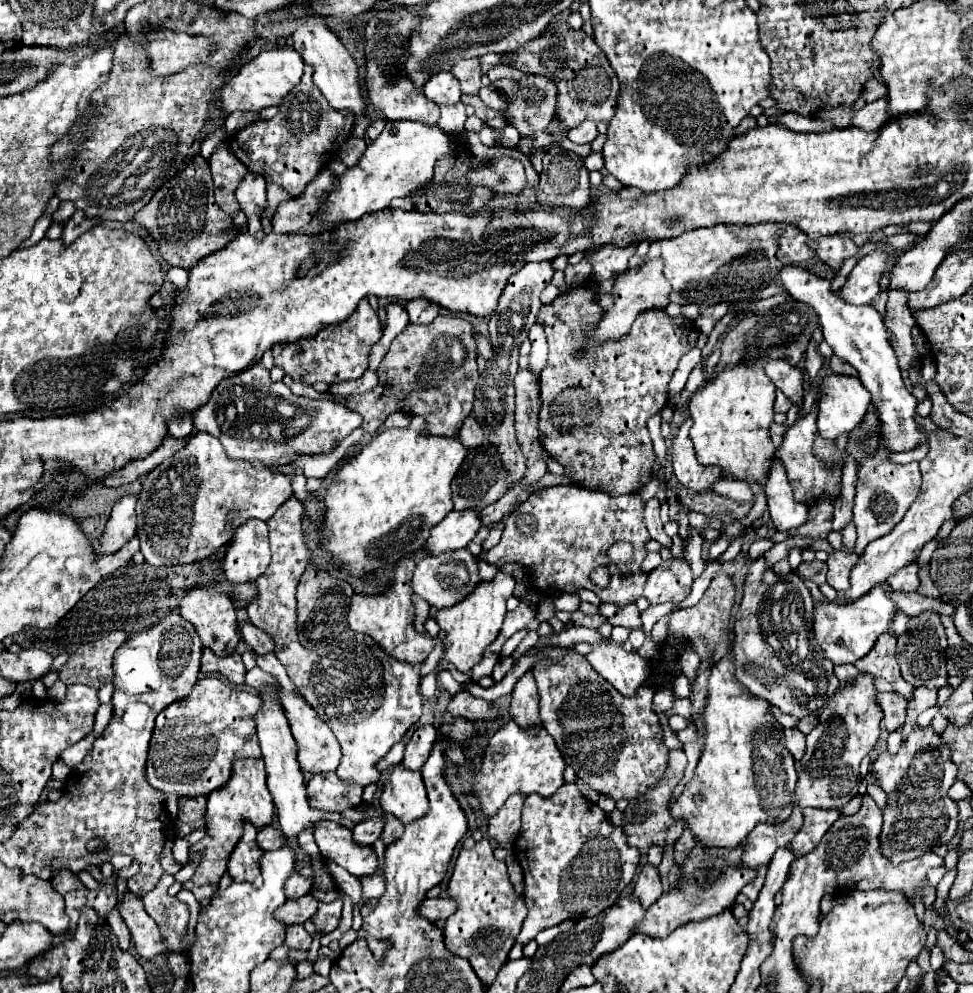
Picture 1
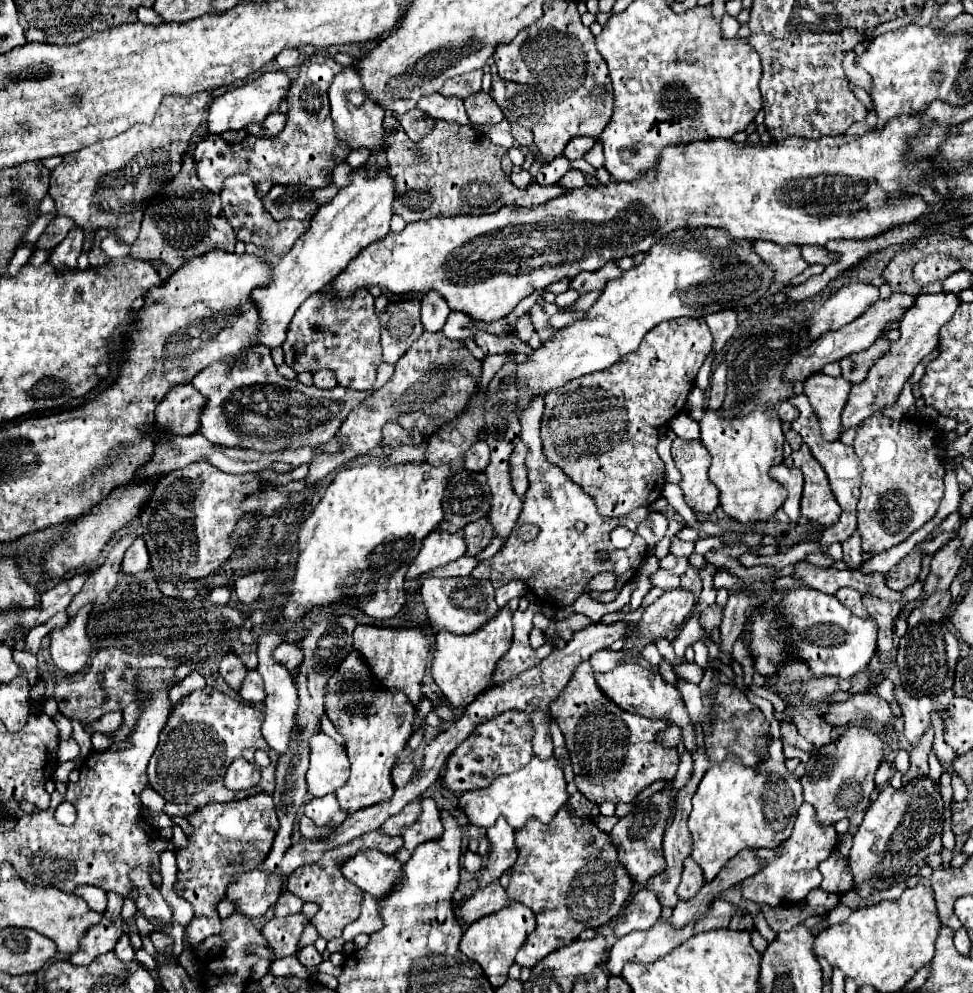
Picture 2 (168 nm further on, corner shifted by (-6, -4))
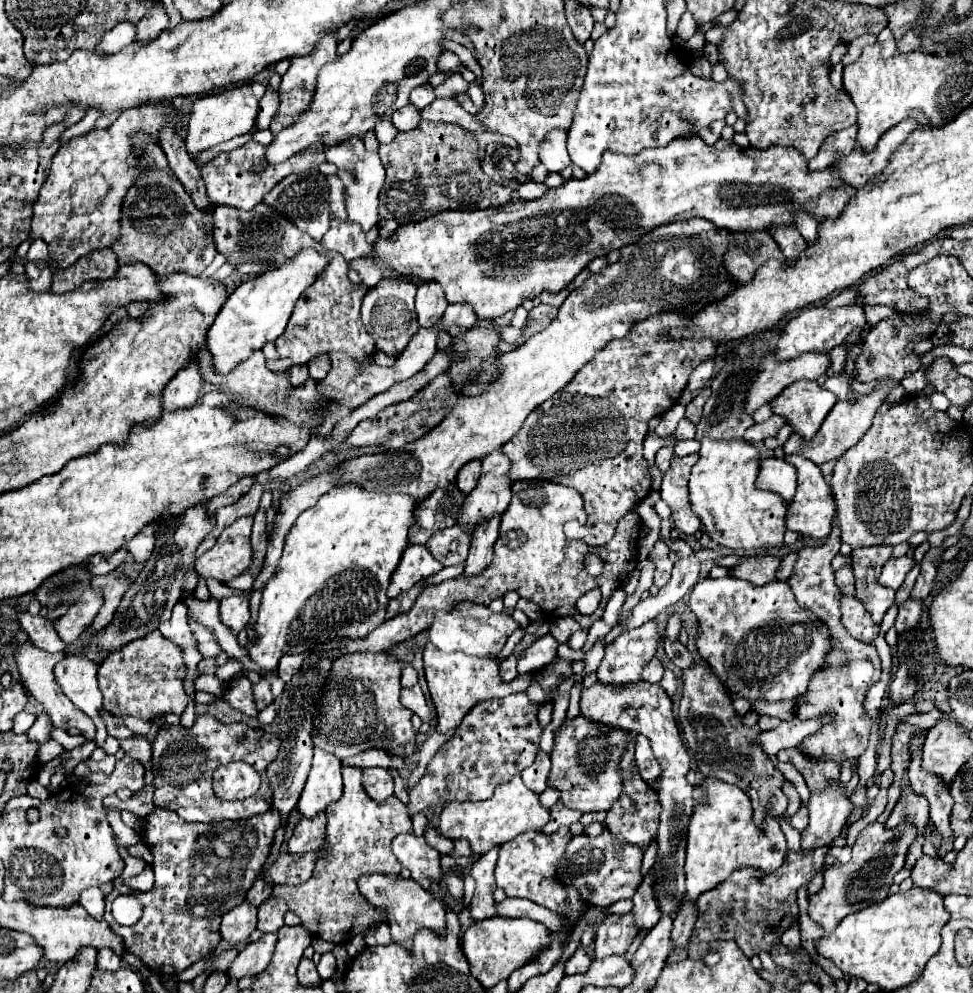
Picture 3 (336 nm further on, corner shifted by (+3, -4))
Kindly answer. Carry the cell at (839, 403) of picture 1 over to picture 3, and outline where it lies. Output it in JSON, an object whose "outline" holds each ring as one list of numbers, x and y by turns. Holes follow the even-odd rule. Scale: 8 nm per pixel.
{"outline":[[795,381,771,401,771,411,783,417,797,435,809,441,815,437,835,403,835,395,819,387,817,381]]}

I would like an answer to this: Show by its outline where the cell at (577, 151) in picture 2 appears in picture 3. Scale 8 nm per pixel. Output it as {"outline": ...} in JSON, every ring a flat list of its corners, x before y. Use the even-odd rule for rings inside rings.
{"outline":[[553,129,547,133,547,141,543,141,539,149,539,161,547,171,561,171,563,167,571,165,567,153,567,129]]}

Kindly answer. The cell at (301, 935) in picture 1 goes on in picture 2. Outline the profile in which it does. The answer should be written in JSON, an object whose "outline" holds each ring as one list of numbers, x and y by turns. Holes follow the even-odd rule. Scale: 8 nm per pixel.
{"outline":[[306,945,304,949,300,949,296,953,296,957,304,967,316,967,316,965,322,963,322,955,314,949,314,945]]}

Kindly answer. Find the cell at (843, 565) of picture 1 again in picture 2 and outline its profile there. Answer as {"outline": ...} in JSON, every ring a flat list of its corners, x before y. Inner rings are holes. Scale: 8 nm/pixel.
{"outline":[[842,587,842,589,838,589,836,591,836,597,838,597,838,601,842,603,842,605,846,605,852,613,856,613,858,617,868,617,868,613,864,611,864,607,862,607,862,595,856,591,856,589,852,589,852,587]]}

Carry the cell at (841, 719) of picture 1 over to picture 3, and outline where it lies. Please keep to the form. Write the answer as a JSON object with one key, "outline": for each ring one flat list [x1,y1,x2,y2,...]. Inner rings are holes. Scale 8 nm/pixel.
{"outline":[[841,783,829,785,821,793,811,793,809,825,801,833,801,849,831,847,833,839,841,835,849,813,851,801,843,795]]}

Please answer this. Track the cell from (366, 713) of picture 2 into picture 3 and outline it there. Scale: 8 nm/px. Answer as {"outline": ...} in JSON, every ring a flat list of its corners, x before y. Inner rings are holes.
{"outline":[[343,767,343,797,329,805,327,809,327,835,323,841,325,853,337,855,321,855,315,861,313,875,307,883,291,887,291,885,275,885,273,897,283,897,287,907,299,915,301,925,309,929,315,939,331,941,335,945,347,943,351,937,363,933,371,923,383,921,387,923,387,913,383,909,375,909,357,887,357,879,367,873,383,873,383,875,399,875,401,865,391,851,391,841,399,833,413,833,411,817,407,807,397,799,389,797,383,803,369,799,361,785,361,771,355,767]]}

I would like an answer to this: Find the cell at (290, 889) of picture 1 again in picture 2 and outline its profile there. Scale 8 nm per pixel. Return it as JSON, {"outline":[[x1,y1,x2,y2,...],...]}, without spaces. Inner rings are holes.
{"outline":[[282,893,276,907,274,907,274,915,278,917,284,917,284,915,292,915,292,913,298,913,302,911,302,905,304,901,300,901,300,897,296,897,294,893]]}

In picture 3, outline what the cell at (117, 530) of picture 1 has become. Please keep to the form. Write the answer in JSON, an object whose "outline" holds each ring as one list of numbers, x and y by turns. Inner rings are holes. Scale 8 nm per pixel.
{"outline":[[85,589,81,599,75,605,71,605,69,613,53,623,57,635,67,645,73,643,91,625,91,621,97,615,101,605,103,605,103,597,99,597,93,589]]}

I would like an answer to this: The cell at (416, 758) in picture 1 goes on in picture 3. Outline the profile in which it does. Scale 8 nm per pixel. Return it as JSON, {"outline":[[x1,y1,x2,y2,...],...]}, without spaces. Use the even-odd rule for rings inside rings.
{"outline":[[383,767,363,769,363,787,373,801,385,801,393,795,393,777]]}

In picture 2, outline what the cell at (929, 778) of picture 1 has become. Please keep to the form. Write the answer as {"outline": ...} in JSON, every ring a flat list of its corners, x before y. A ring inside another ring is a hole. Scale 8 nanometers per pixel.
{"outline":[[920,775,900,789,886,785,878,799,868,807,850,849,856,883,854,889,862,897,870,895,872,889,888,889,900,883,910,873,914,859,926,859,928,855,942,851,940,837,944,827,944,799,940,789,940,781]]}

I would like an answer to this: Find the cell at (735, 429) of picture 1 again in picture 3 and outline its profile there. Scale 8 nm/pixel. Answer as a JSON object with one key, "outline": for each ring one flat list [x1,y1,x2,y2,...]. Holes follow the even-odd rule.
{"outline":[[701,441,699,461,691,469,691,509,701,519,707,535,721,547,749,555,783,547,787,503,771,491,755,489,759,475,759,449,747,441]]}

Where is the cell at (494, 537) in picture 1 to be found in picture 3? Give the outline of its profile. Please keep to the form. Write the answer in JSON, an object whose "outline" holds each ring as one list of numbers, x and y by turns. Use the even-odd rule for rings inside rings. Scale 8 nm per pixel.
{"outline":[[464,563,444,567,438,573,432,575,426,580,425,587,440,584,445,580,457,578,459,576,462,576,463,573]]}

